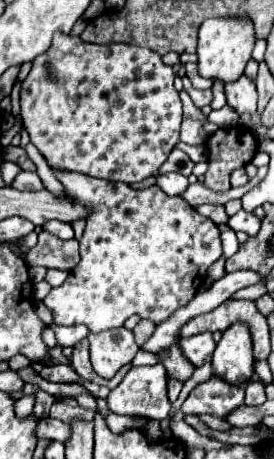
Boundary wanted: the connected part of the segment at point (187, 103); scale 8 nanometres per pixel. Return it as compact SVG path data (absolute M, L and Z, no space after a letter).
M185 90L180 91L179 93L182 105L183 105L183 115L184 117L190 117L199 120L206 120L206 117L203 115L201 109L197 108L190 96L185 92Z

